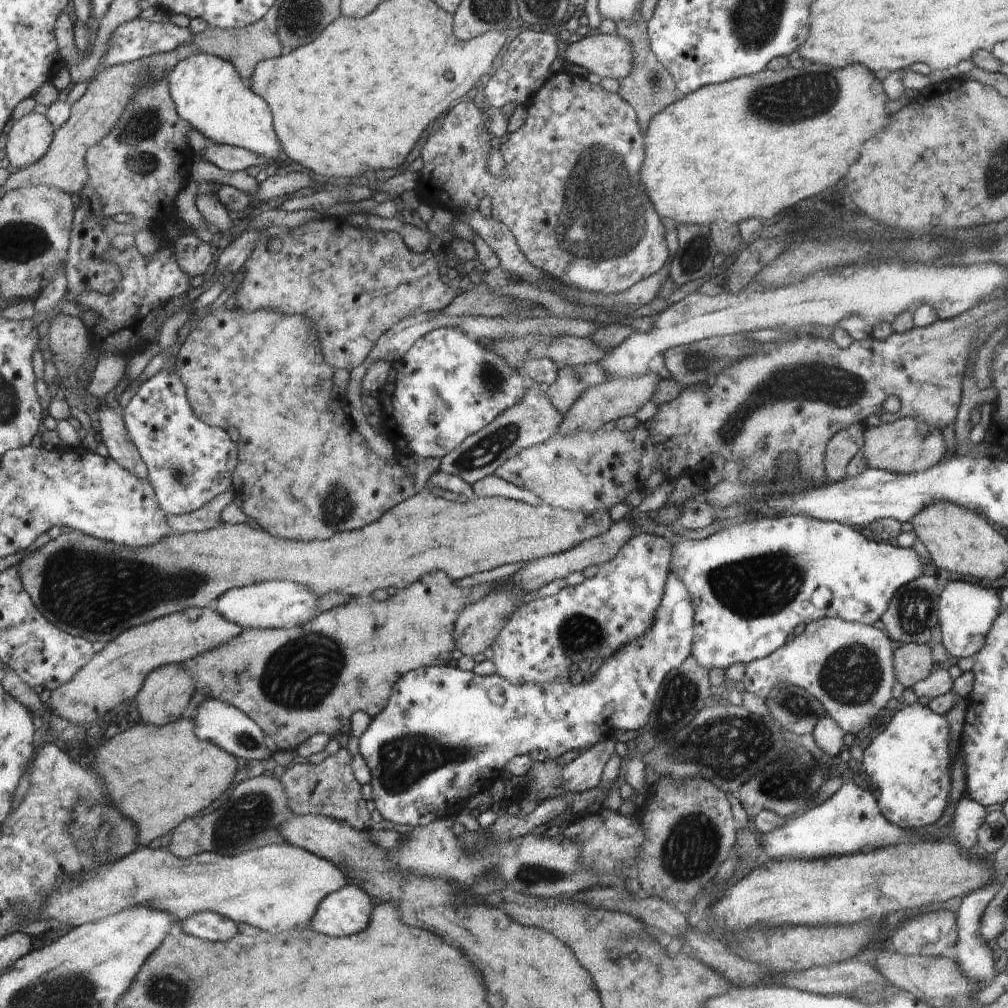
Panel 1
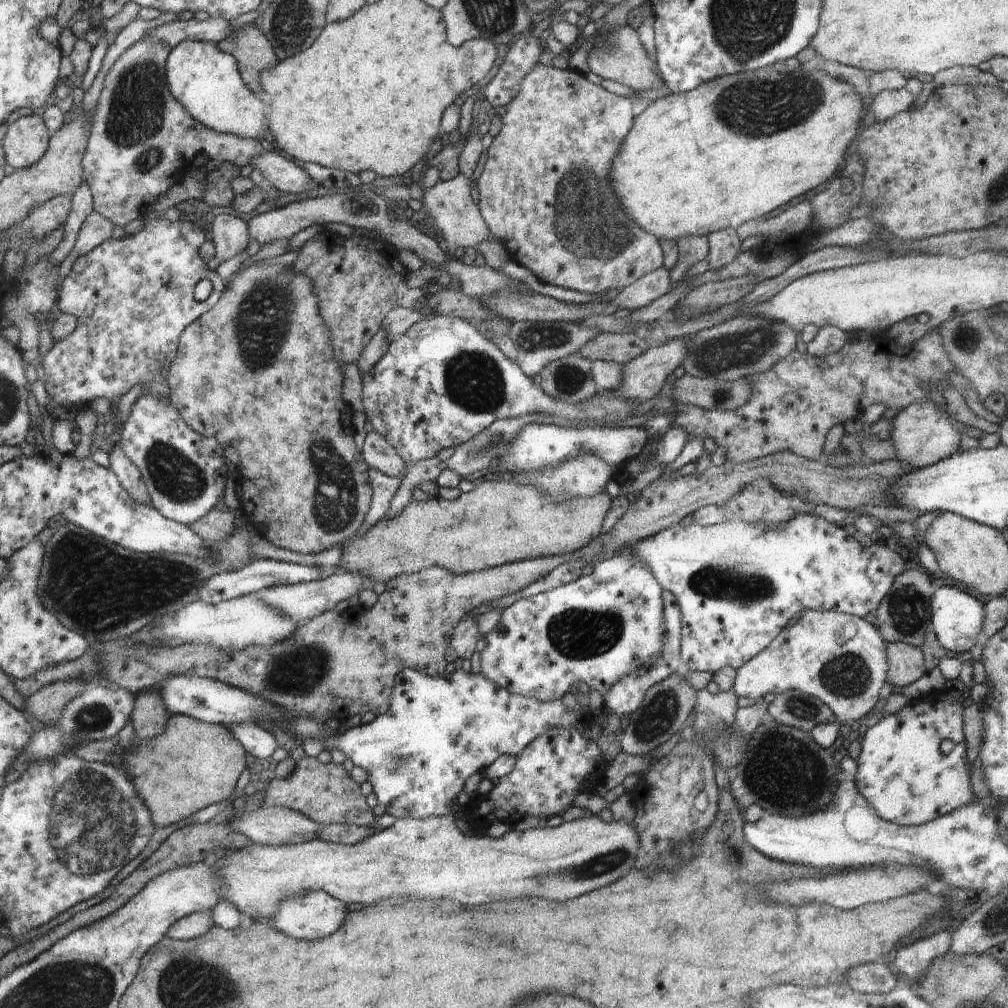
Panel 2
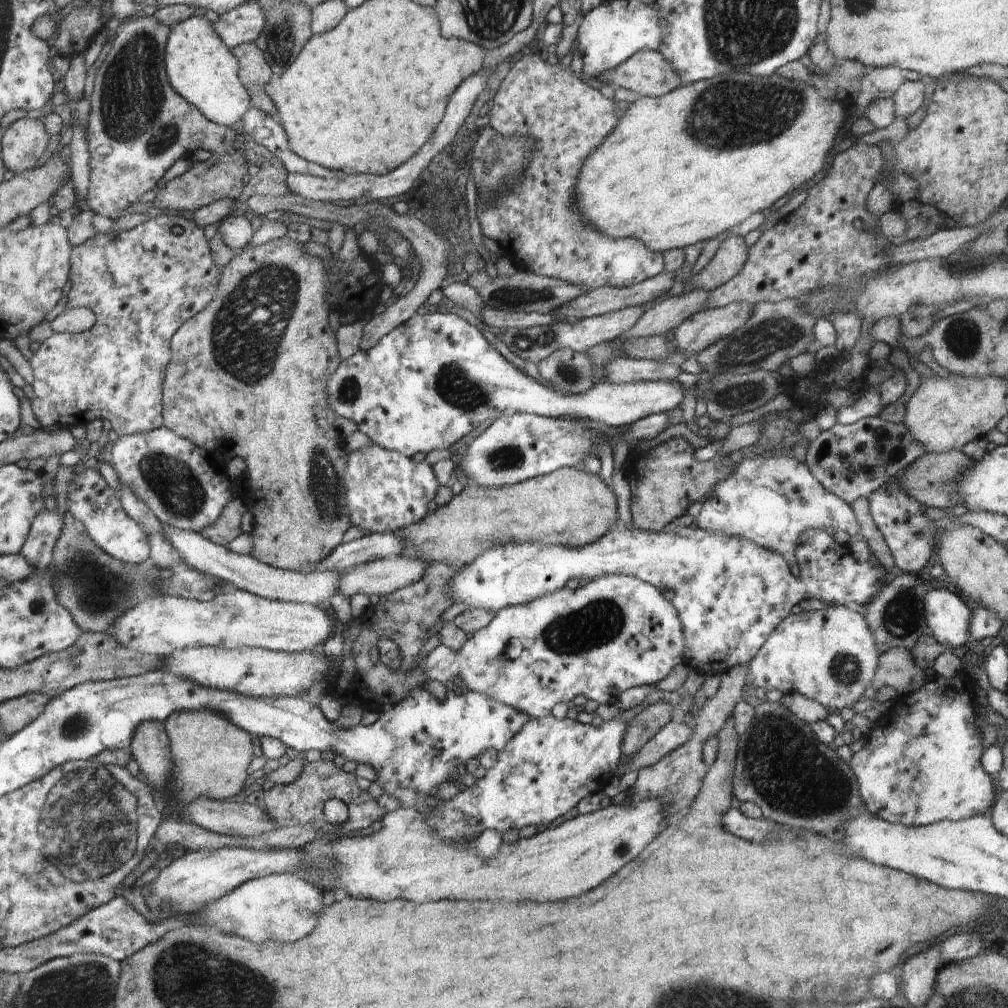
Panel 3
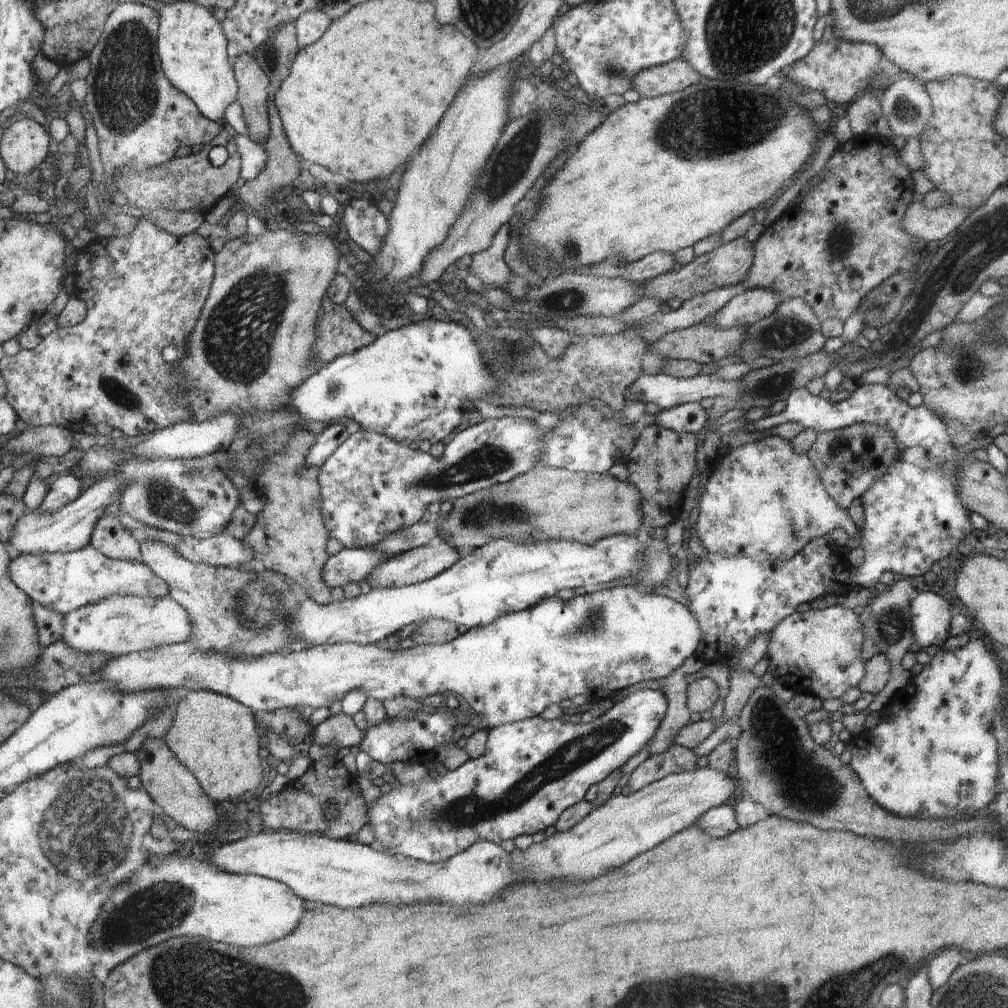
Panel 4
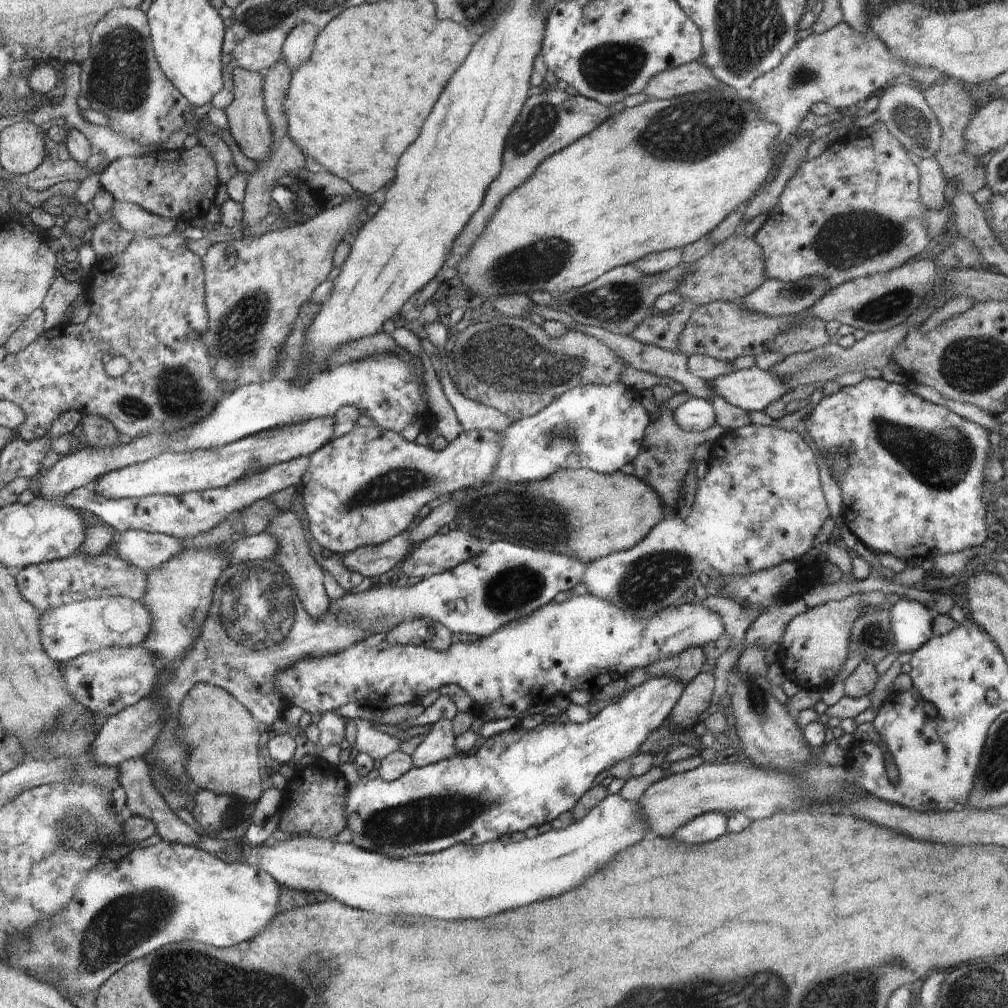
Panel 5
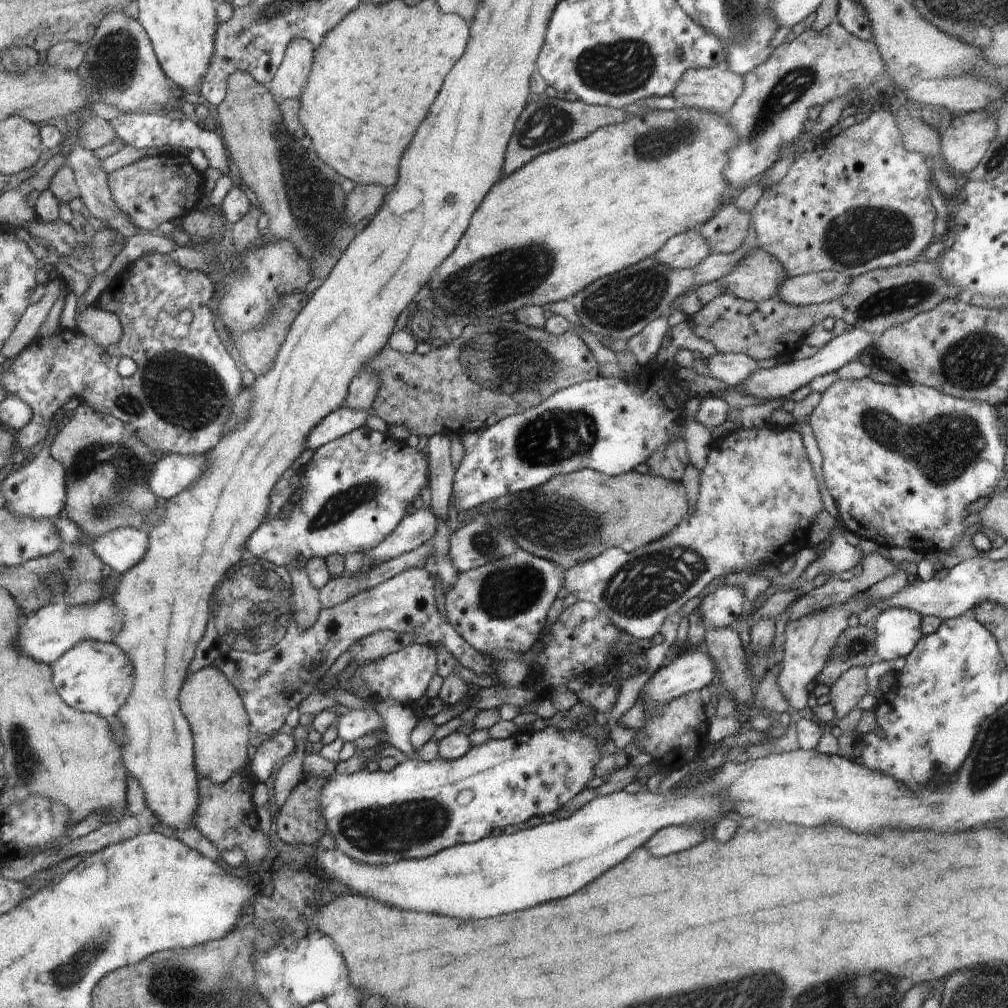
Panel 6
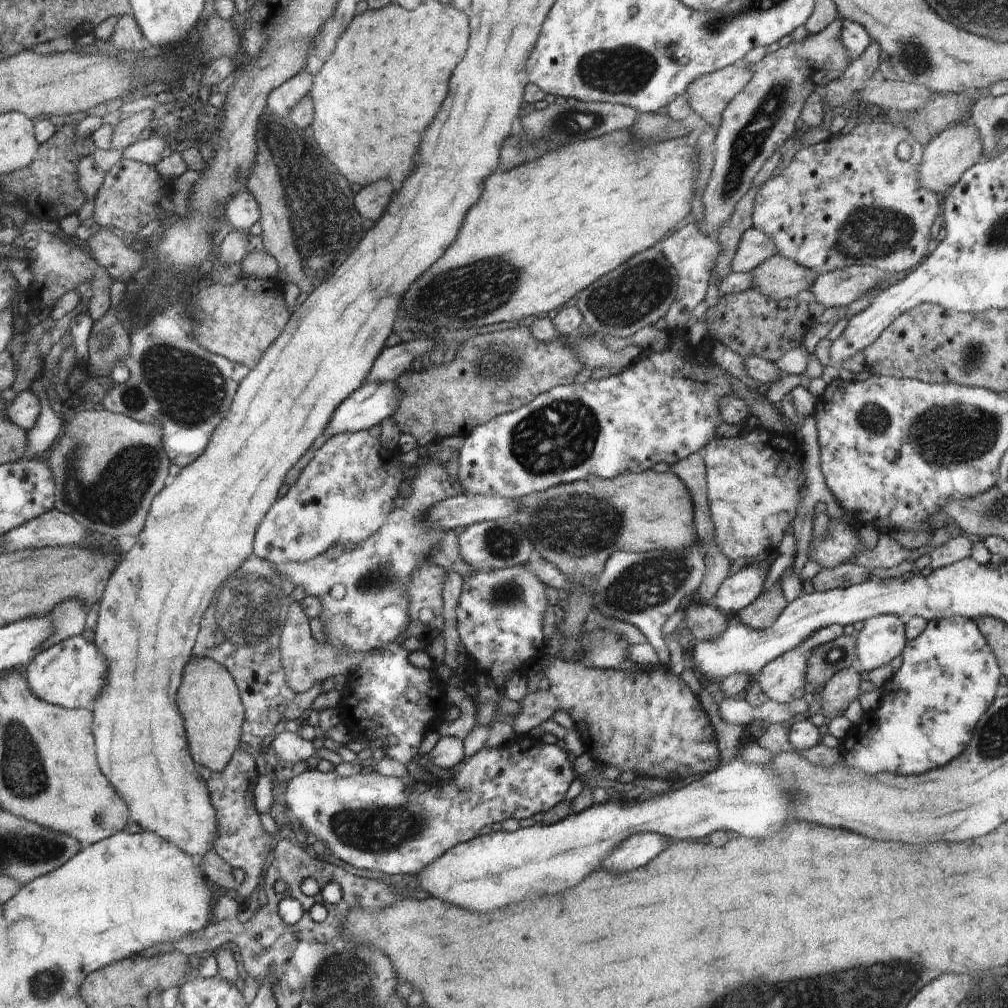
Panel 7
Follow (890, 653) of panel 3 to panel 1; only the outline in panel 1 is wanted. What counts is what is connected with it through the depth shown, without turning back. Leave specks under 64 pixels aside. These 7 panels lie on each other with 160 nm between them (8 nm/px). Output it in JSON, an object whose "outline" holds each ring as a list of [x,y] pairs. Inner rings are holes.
{"outline":[[[902,643],[896,650],[894,664],[896,680],[905,689],[915,686],[916,682],[932,674],[935,663],[932,660],[930,644]]]}

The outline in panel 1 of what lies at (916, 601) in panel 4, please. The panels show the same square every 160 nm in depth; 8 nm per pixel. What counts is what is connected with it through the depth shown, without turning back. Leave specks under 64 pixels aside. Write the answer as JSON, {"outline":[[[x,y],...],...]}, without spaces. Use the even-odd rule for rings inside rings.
{"outline":[[[948,582],[938,600],[938,626],[941,642],[950,657],[968,658],[984,647],[986,634],[994,625],[994,618],[1000,615],[1000,598],[993,588],[977,586],[970,582]]]}

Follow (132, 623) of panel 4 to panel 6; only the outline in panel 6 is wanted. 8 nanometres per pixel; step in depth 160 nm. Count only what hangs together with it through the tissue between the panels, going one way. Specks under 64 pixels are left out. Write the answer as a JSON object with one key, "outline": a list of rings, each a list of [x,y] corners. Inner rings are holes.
{"outline":[[[100,599],[92,606],[68,606],[65,602],[54,602],[30,618],[25,615],[20,618],[22,630],[17,639],[18,646],[22,654],[51,666],[84,640],[112,643],[118,630],[122,628],[122,620],[122,612],[116,608],[113,599]]]}

